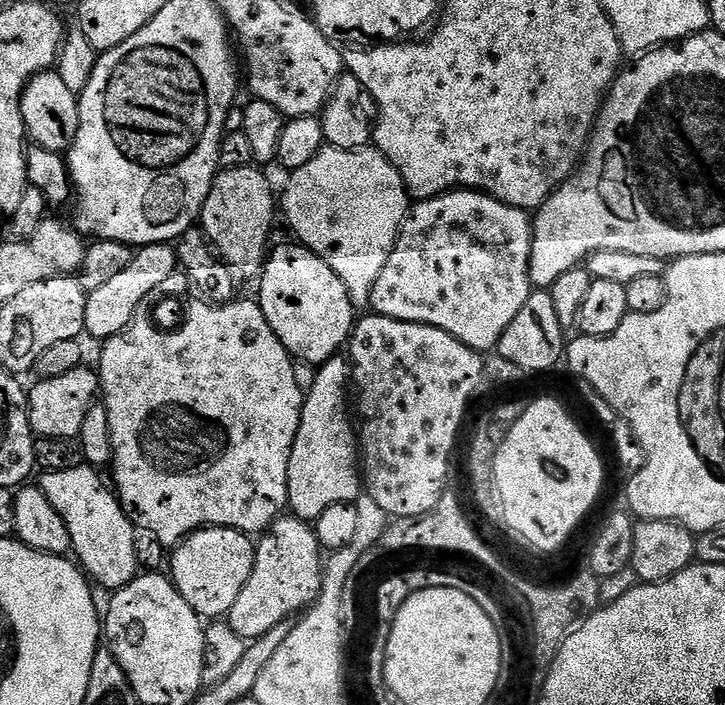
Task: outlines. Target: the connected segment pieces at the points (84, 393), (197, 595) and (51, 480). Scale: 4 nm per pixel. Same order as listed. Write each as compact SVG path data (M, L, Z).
M79 368L70 370L70 374L58 374L58 378L37 381L28 392L28 417L33 433L45 440L75 441L101 395L99 375L92 368Z
M201 528L175 545L170 579L202 618L227 617L230 606L238 602L242 586L250 578L256 561L256 544L251 535L233 528Z
M77 466L70 470L44 472L41 480L38 480L38 487L44 491L46 498L50 498L50 506L54 506L54 510L58 510L58 514L62 514L62 518L70 530L71 551L76 552L75 559L78 561L79 567L97 585L100 583L102 587L108 588L107 590L115 590L125 588L138 575L138 568L136 568L138 529L132 523L132 519L125 514L124 507L120 505L120 497L109 485L108 488L104 485L104 480L100 476L103 475L91 466Z

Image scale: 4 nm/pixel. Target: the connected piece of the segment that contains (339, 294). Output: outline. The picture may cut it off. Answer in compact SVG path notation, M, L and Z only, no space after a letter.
M299 242L291 243L271 249L270 259L258 277L258 303L262 314L266 314L266 322L270 322L270 330L278 334L278 342L282 342L293 361L319 366L349 343L358 312L346 290L346 282L318 254Z

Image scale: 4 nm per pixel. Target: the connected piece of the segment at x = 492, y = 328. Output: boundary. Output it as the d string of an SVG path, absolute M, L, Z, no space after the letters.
M453 190L444 192L440 196L432 196L428 200L416 200L409 207L408 215L404 217L404 225L400 228L400 237L396 240L396 249L386 260L386 266L382 268L382 274L378 276L372 291L370 308L377 316L394 318L402 322L414 322L426 326L438 326L438 330L446 330L446 334L454 334L458 342L470 346L475 352L488 354L488 351L499 345L502 334L506 334L506 326L514 322L518 310L526 306L526 302L532 297L534 285L530 278L530 254L532 253L532 222L533 217L523 208L515 208L498 198L488 196L484 192L475 190Z

